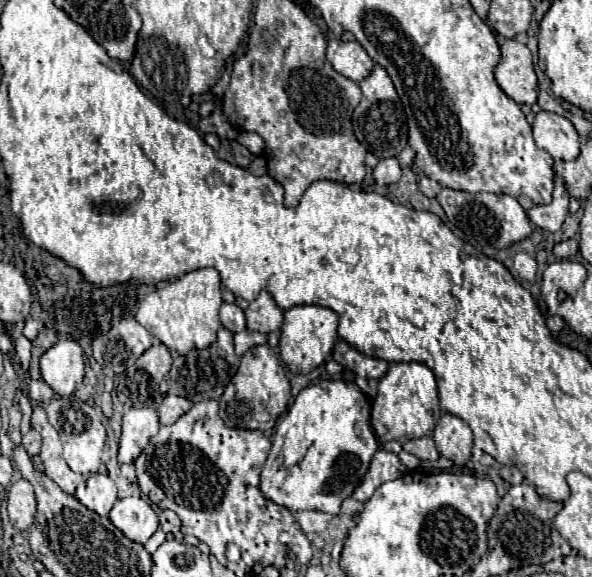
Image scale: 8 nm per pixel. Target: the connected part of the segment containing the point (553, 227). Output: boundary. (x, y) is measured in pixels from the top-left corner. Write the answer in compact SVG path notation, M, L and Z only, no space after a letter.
M556 177L552 203L550 205L534 205L526 213L536 227L540 227L544 231L558 231L568 215L568 199L570 199L570 195L564 187L564 181L560 177Z

